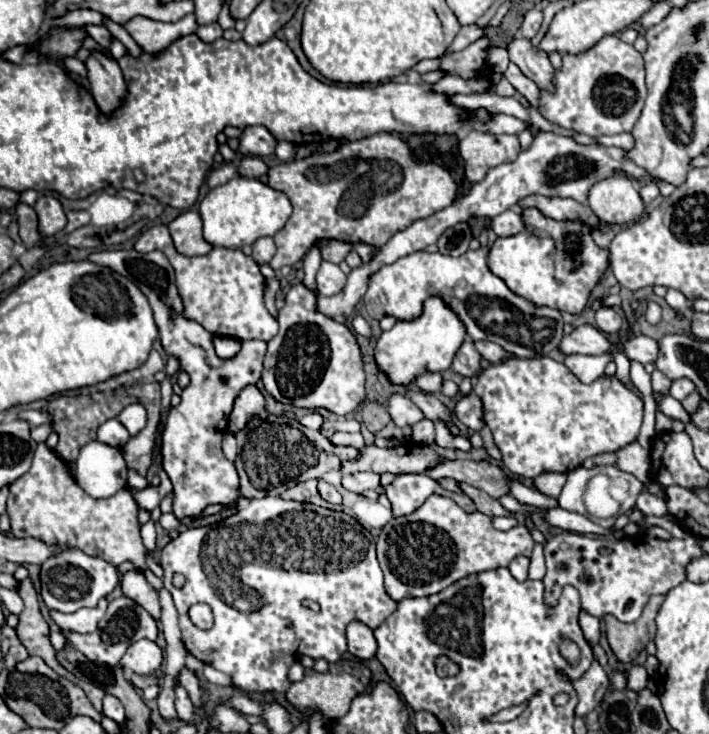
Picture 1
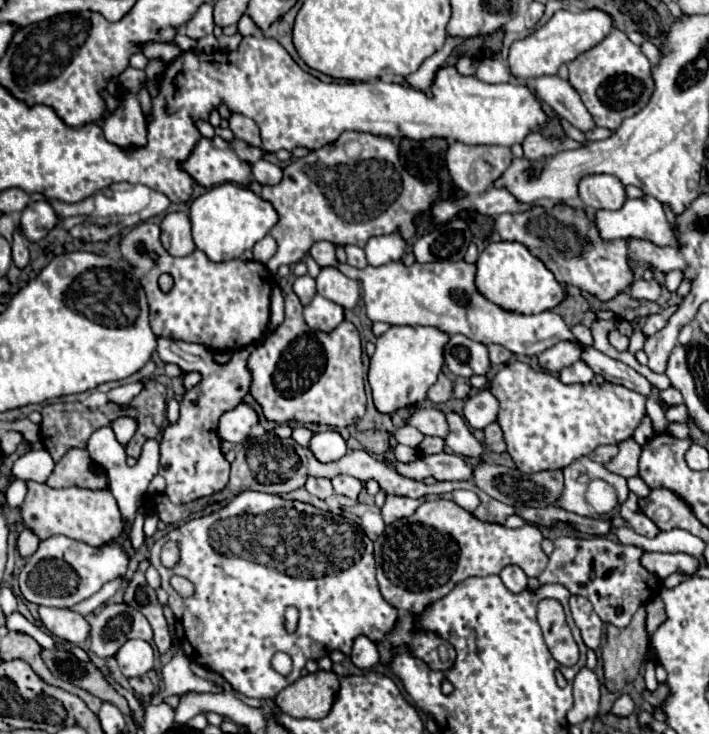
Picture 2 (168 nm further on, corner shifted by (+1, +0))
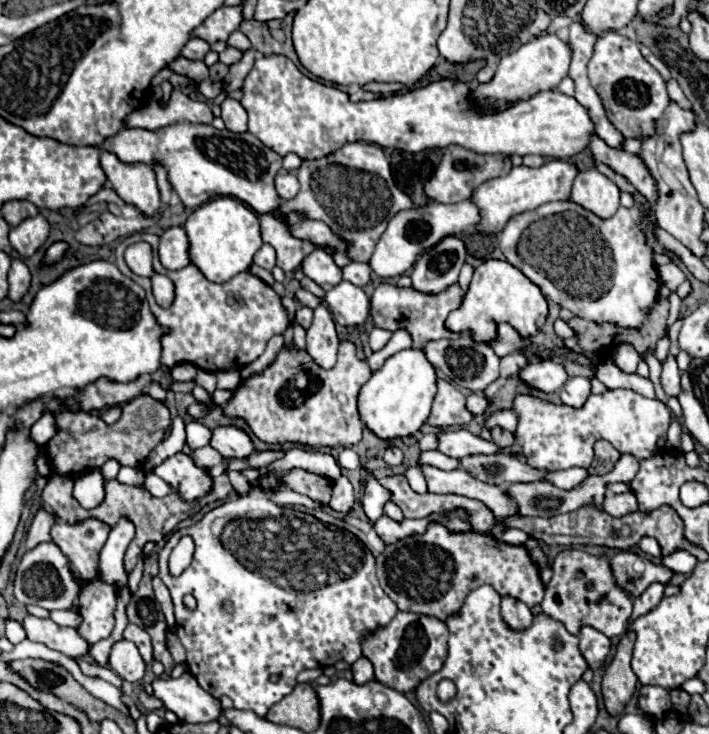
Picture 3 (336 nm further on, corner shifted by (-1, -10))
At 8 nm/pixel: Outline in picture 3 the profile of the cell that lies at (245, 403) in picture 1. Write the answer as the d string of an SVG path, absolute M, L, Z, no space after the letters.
M216 426L210 446L228 458L246 458L254 450L250 436L238 426Z

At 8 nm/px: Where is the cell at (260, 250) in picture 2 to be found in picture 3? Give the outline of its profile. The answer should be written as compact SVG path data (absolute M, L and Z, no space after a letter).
M264 244L256 254L254 254L254 264L266 270L272 270L276 266L276 252L270 244Z

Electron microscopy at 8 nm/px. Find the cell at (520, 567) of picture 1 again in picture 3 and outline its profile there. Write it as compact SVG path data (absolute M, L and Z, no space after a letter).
M504 596L502 598L502 618L506 620L506 624L510 624L510 628L528 628L532 620L532 612L522 600Z

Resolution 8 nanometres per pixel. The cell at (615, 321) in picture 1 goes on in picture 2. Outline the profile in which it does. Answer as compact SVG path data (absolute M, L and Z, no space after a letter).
M614 330L614 332L610 332L610 344L618 350L618 352L624 352L624 350L628 350L628 342L630 342L630 338L628 336L624 336L624 334L620 334L618 330Z

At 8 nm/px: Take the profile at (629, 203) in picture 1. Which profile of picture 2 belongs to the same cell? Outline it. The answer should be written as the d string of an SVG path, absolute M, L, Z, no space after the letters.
M610 174L584 176L578 184L578 196L584 206L594 210L620 210L626 200L622 182Z

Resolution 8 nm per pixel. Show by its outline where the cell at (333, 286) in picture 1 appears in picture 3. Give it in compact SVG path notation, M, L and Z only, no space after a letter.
M350 282L336 284L332 290L326 292L324 300L326 300L326 306L328 306L332 318L342 326L364 324L370 314L368 296L364 294L362 288L350 284Z

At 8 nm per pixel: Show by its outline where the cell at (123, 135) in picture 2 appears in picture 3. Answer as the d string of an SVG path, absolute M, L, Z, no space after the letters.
M104 150L100 156L102 170L108 176L108 182L118 192L118 196L142 210L144 214L152 216L160 210L160 194L156 186L154 168L146 162L134 162L126 164L118 160L118 156L110 150Z

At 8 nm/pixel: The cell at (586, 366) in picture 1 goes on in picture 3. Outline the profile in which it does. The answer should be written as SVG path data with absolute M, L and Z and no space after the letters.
M582 376L570 378L560 390L560 400L572 408L580 408L588 396L590 396L590 378Z

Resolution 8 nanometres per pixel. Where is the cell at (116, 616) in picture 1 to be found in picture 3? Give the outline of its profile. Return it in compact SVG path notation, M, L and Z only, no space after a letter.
M128 624L122 638L134 642L138 646L142 658L146 660L146 664L152 664L152 640L150 640L150 636L148 636L148 632L144 628L140 628L136 624Z

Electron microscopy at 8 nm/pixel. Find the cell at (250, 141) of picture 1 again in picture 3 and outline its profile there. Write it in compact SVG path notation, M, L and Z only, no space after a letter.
M226 98L222 102L222 120L230 132L246 132L248 130L248 116L240 102Z

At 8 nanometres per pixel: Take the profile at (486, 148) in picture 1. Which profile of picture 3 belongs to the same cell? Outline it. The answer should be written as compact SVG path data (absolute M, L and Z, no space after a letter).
M448 146L444 150L444 156L442 156L442 162L438 164L434 176L426 182L424 186L424 192L434 200L434 202L442 202L442 204L454 204L454 202L462 202L462 200L470 200L470 196L474 194L474 190L490 180L490 178L498 178L498 176L504 176L508 174L512 168L510 164L510 158L508 156L502 156L502 154L492 154L492 156L484 156L484 154L476 154L476 152L470 152L462 146Z

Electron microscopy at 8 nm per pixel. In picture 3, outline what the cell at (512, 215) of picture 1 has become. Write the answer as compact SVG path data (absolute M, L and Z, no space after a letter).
M572 200L566 202L550 202L542 204L536 210L522 212L508 220L504 230L498 234L498 248L506 256L510 264L514 264L518 270L522 270L534 284L542 288L542 294L560 304L562 308L568 308L580 318L594 320L594 322L614 322L618 326L640 326L646 312L656 302L660 278L652 260L652 250L646 246L644 236L644 220L640 218L640 212L636 206L632 208L618 208L618 212L602 220L596 214L584 210L582 206L574 204Z

